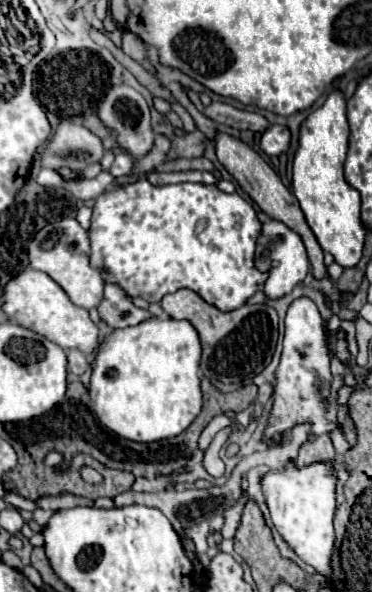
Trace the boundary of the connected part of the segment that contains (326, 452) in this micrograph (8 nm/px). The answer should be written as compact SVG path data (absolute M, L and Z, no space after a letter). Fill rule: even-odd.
M321 435L315 441L301 445L299 461L335 461L335 447L329 435Z

